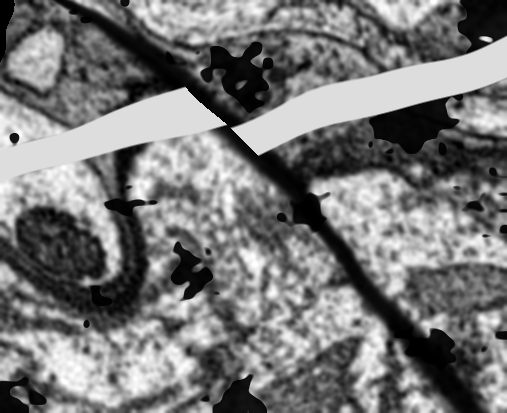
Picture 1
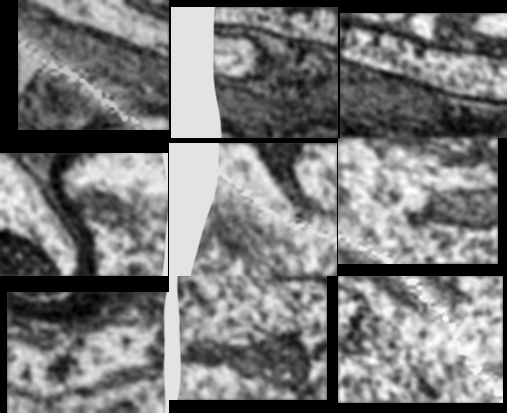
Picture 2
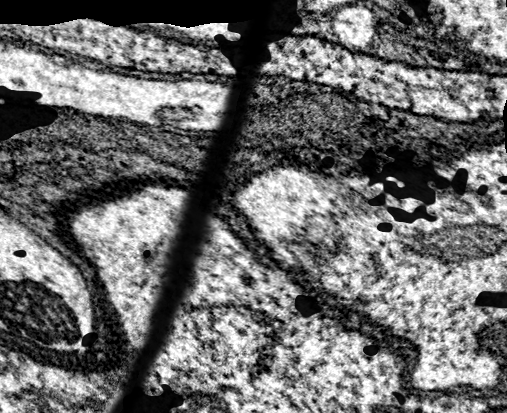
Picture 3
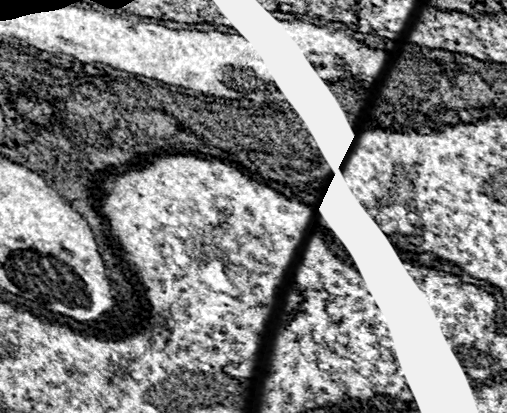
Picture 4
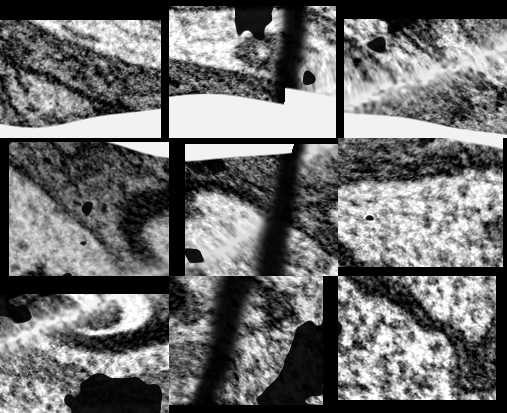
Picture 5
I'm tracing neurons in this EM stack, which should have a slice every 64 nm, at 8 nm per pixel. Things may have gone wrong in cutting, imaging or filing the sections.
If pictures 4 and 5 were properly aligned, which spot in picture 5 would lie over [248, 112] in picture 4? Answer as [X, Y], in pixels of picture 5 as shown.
[265, 89]

